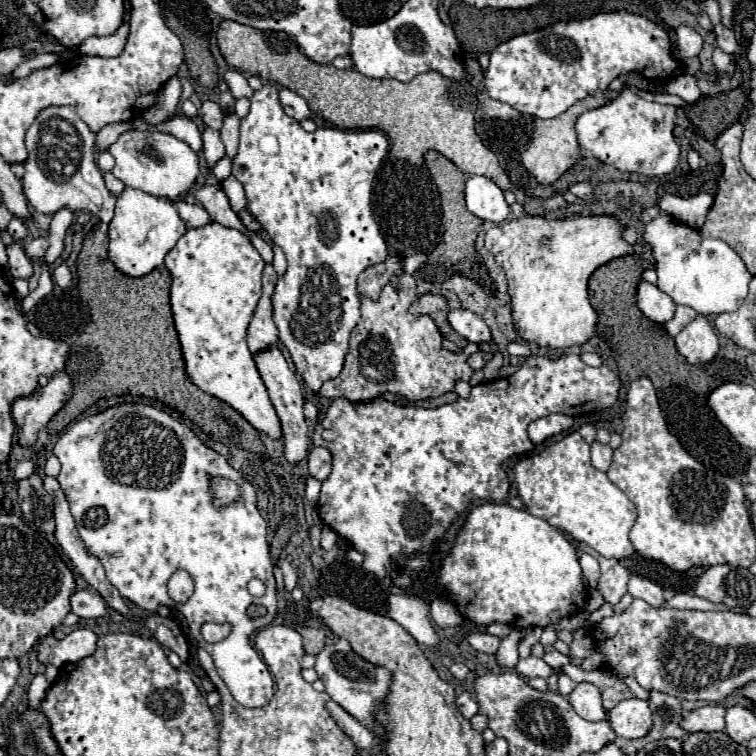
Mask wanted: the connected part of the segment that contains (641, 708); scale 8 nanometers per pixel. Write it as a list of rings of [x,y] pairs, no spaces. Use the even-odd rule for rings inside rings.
[[[630,698],[622,700],[608,712],[612,730],[622,738],[642,738],[652,726],[652,712],[646,700]]]

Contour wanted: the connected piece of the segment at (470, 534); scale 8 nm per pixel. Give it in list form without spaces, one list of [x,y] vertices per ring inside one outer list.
[[[494,502],[476,506],[466,518],[462,530],[456,536],[454,548],[442,562],[440,586],[446,594],[450,594],[466,618],[482,626],[504,622],[510,628],[546,628],[548,624],[556,624],[562,618],[580,612],[588,598],[588,590],[582,580],[582,568],[576,556],[576,546],[546,520],[532,516],[526,510],[516,510],[510,504]]]

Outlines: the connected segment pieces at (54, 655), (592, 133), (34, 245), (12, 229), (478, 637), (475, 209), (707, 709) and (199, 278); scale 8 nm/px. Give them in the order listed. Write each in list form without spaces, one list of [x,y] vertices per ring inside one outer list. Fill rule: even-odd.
[[[80,628],[70,632],[68,636],[64,636],[62,640],[54,638],[52,634],[48,634],[40,644],[38,644],[38,662],[48,666],[62,666],[66,662],[78,662],[84,656],[90,656],[96,650],[96,634],[92,630]]]
[[[626,88],[612,104],[584,112],[578,118],[578,144],[580,148],[590,150],[598,160],[622,172],[638,172],[650,178],[660,178],[676,168],[680,156],[680,146],[676,144],[676,138],[672,134],[674,112],[674,106],[646,102],[636,96],[636,88]]]
[[[36,238],[36,240],[30,240],[24,244],[24,252],[28,254],[28,258],[32,258],[34,262],[42,262],[42,257],[44,257],[44,252],[48,248],[48,242],[46,238]]]
[[[14,218],[10,224],[8,224],[8,234],[14,238],[14,240],[22,240],[26,236],[26,226],[20,218]]]
[[[470,632],[466,636],[466,640],[470,642],[472,648],[485,654],[495,654],[500,644],[500,639],[488,634],[488,632]]]
[[[470,176],[466,180],[466,206],[480,220],[500,224],[508,218],[510,206],[504,192],[486,176]]]
[[[702,706],[698,710],[688,712],[680,720],[680,728],[688,734],[694,732],[722,732],[724,730],[724,714],[726,708],[722,706]]]
[[[210,222],[202,228],[188,230],[168,252],[164,264],[172,274],[172,288],[170,288],[172,314],[190,380],[206,394],[216,396],[218,400],[238,410],[258,432],[268,434],[272,440],[282,438],[280,418],[268,398],[266,386],[256,370],[256,364],[244,340],[248,320],[252,318],[252,312],[260,298],[260,272],[264,268],[264,260],[260,258],[256,248],[238,230],[230,230],[216,222]]]

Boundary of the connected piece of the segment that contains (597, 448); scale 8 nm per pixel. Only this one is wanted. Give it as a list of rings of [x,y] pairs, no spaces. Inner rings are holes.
[[[592,442],[592,464],[600,472],[606,472],[610,468],[610,464],[612,464],[612,448],[610,448],[610,444]]]

